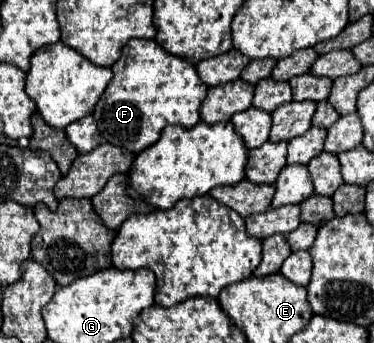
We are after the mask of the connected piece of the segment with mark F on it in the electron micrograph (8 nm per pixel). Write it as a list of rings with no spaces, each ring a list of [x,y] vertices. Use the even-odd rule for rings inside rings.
[[[131,39],[121,53],[121,59],[111,67],[113,79],[95,105],[93,117],[105,141],[127,151],[141,153],[157,143],[165,125],[193,127],[201,115],[201,101],[207,85],[197,77],[193,63],[165,53],[153,39]]]

